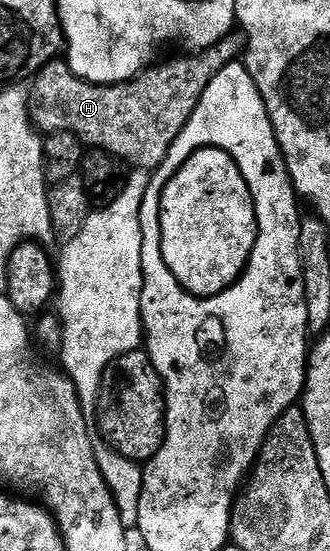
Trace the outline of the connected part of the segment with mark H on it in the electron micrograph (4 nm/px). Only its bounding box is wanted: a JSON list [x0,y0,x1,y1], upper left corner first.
[30,34,246,170]

